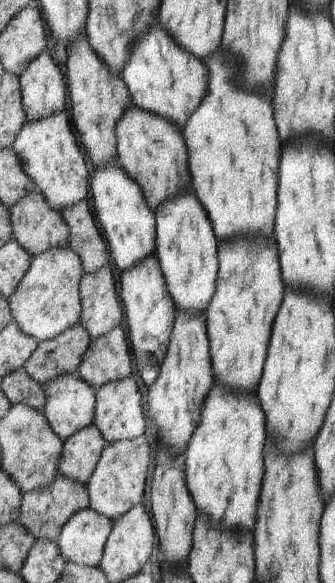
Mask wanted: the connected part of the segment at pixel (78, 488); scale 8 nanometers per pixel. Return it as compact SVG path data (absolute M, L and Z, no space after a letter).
M59 476L48 488L33 490L24 494L22 514L19 522L23 524L37 540L49 540L57 543L64 525L81 510L92 507L88 486L65 476Z

